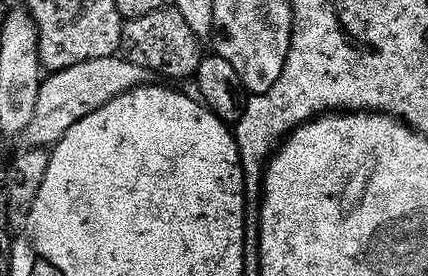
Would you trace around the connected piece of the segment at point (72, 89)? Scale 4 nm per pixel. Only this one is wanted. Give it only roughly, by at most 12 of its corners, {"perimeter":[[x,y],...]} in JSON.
{"perimeter":[[118,55],[50,73],[25,129],[31,146],[58,144],[146,68]]}

